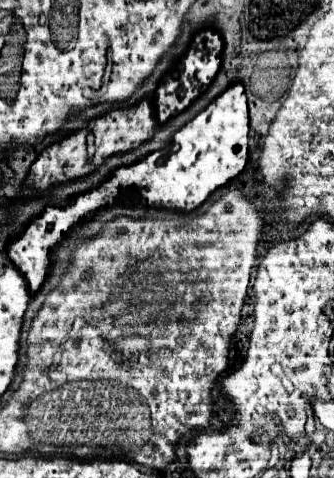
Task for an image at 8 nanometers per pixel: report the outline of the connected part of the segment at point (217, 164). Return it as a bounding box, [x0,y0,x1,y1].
[137,79,249,211]

